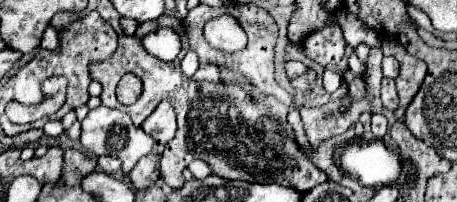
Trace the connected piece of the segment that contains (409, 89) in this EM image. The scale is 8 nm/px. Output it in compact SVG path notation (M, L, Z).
M389 38L383 40L381 50L391 54L391 56L395 56L399 60L399 64L401 64L401 72L395 78L397 92L399 92L399 108L393 114L395 114L397 120L403 120L409 102L413 100L413 96L417 94L419 86L423 84L423 78L427 74L427 64L423 60L407 54L405 48L397 40L389 40Z

